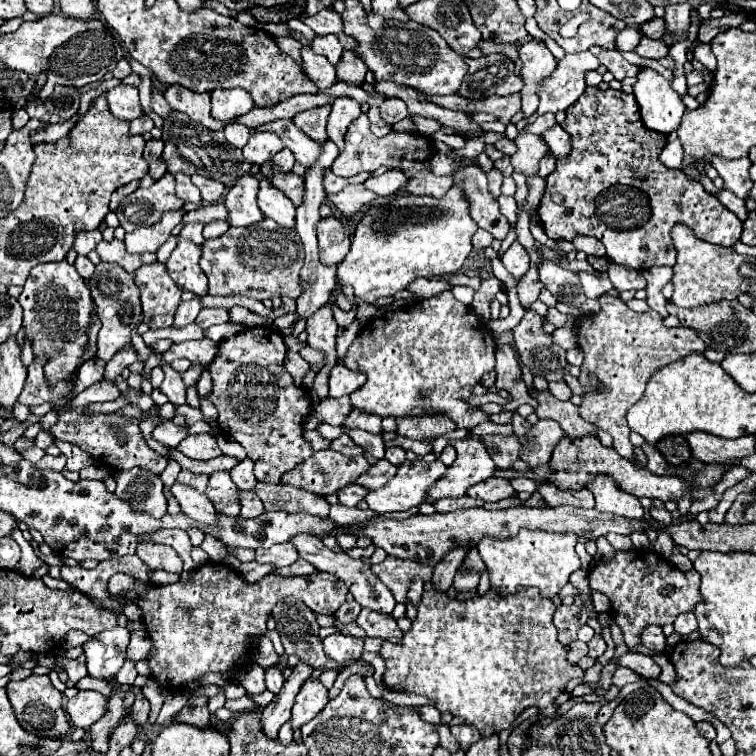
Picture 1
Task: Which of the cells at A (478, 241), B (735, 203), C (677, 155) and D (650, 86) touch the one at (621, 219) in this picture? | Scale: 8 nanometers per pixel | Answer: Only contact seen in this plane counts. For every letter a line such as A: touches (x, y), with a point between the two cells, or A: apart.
A: apart
B: touches (729, 209)
C: touches (666, 165)
D: touches (643, 120)

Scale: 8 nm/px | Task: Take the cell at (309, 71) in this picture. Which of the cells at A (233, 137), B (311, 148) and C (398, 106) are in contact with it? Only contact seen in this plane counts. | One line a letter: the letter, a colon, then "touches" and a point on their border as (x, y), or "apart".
A: apart
B: apart
C: apart

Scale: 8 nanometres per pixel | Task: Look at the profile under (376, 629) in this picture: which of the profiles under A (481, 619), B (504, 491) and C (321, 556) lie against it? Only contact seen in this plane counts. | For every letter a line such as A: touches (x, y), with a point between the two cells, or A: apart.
A: touches (394, 641)
B: apart
C: touches (377, 611)

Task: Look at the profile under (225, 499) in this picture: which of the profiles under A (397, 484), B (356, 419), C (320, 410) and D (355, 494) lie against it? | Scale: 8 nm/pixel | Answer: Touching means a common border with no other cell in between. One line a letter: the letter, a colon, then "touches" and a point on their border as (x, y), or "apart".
A: apart
B: apart
C: apart
D: apart

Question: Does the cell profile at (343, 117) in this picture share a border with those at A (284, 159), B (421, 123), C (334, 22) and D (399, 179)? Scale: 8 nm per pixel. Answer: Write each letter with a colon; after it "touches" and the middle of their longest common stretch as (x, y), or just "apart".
A: apart
B: apart
C: apart
D: apart

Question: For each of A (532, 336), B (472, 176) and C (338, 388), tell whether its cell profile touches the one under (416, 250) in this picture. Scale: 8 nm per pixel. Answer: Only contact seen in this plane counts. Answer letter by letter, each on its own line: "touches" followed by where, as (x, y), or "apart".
A: apart
B: touches (468, 203)
C: apart

